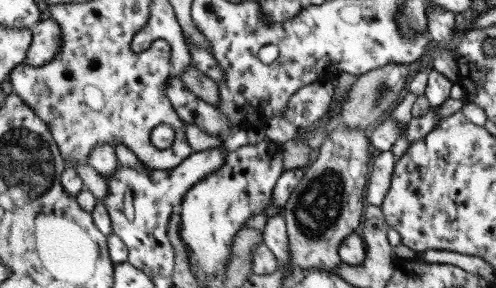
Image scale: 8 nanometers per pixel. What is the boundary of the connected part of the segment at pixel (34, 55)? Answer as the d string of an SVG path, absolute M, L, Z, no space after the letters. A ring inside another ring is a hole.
M54 19L40 21L31 29L31 32L32 43L23 63L32 67L40 67L50 63L59 53L61 39L63 39L58 22Z

